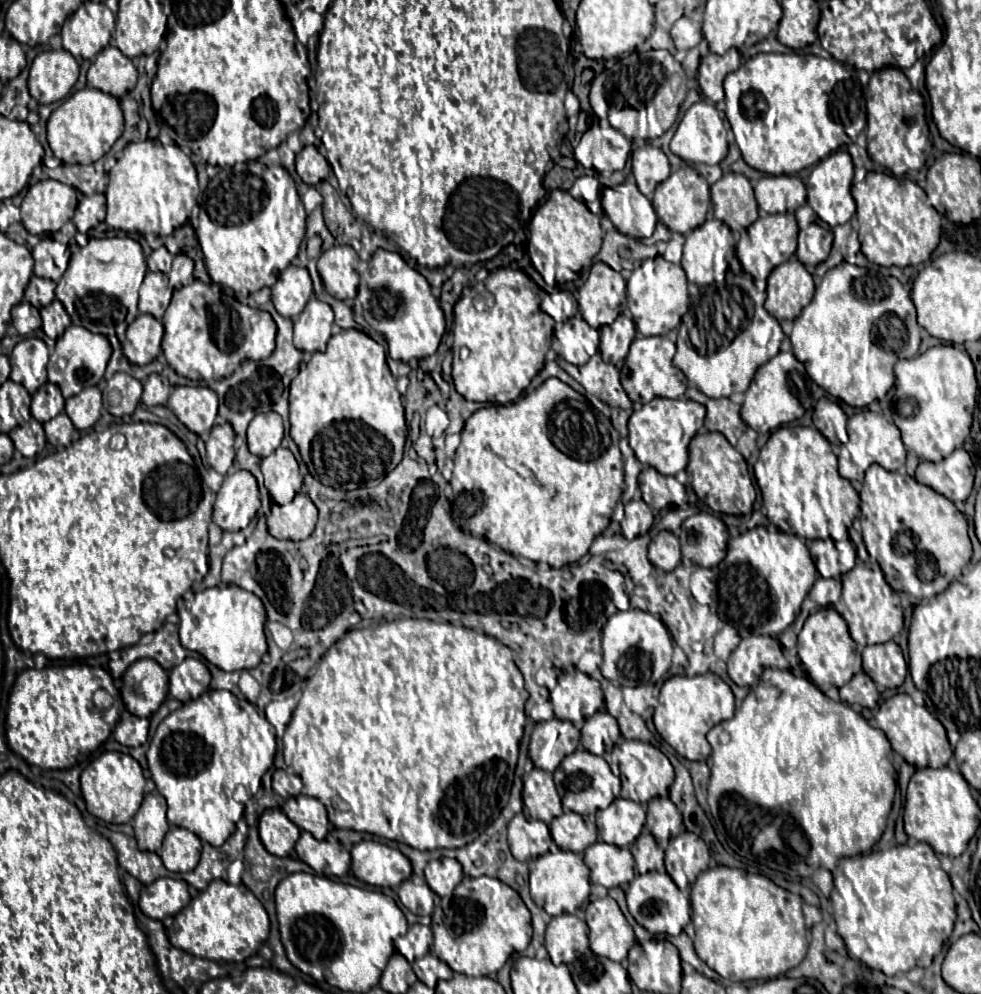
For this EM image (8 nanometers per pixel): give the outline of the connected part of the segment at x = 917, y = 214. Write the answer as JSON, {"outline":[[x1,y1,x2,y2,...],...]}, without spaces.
{"outline":[[869,172,867,178,851,188,861,222,861,252,879,266,917,266,933,254,941,236,941,216,927,204,927,194,911,180,897,180,889,174]]}

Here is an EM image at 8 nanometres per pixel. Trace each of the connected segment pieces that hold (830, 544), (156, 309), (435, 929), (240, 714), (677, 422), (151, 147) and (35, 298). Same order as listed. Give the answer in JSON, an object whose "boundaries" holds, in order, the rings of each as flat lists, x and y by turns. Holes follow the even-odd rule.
{"boundaries":[[[849,537,844,538,840,541,834,541,831,538,827,538,827,540,815,540,815,542,811,542,811,546,809,546,809,550,811,550,811,558,813,558,813,562,815,562,815,568,817,568,817,572,823,576,823,578,841,578,845,572,843,572,843,568,841,568,841,564,839,564,839,550,837,550,837,542,843,542,843,540,851,540]],[[147,272,139,290,139,312,153,314,157,320,165,314,171,302,169,280,163,272]],[[465,876,448,900,449,910,441,905,434,909,431,930,435,942,431,952,459,974,495,976,515,952,514,946,521,946,519,952,523,952,531,940,531,914,519,900,519,894,497,878]],[[205,690,197,700,185,702,159,724,147,750,151,778,169,806,167,820,195,832,201,840,213,846,223,844,223,840,235,832,235,824,243,816,243,804,233,800,235,788,243,784,251,793,260,789,262,776,273,764,276,746,275,730,271,730,267,718,261,716,251,702,237,698,227,690]],[[655,398,649,404,645,404,639,412,633,412,633,416,629,418,629,444,633,446,635,456,643,464,653,466,655,470,667,476,675,476,689,462,687,446,691,438,697,434,697,430,703,426,703,418,705,418,705,406,695,400],[631,430,635,430,633,436]],[[147,138,145,142,129,144,123,150,123,156,117,160,117,164,109,170,109,184,105,192,107,196,105,222,123,232,139,232,143,236,149,234,167,236,189,220,193,209,198,206,199,195,197,171,189,155,173,144,163,145,157,138]],[[33,276,29,280,29,286,25,290,25,300,29,304,33,304,35,308,43,308,47,304,51,304,55,300,55,282,53,280,45,280,39,276]]]}

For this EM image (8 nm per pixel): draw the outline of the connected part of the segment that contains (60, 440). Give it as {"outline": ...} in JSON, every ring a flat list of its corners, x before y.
{"outline":[[61,412,59,416,55,416,49,422,45,422,43,428,45,428,49,444,53,444,53,446,71,444,71,436,75,432,75,426,73,426,73,422,69,420,69,416,65,412]]}

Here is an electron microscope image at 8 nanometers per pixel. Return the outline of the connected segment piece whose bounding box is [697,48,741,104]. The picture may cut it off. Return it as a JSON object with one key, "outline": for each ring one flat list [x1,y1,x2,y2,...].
{"outline":[[735,48,725,52,723,56,709,52,705,58,701,58,697,82,701,86,701,92,711,102,721,102,725,98,723,94,723,80,729,72,735,72,741,64,741,56]]}

